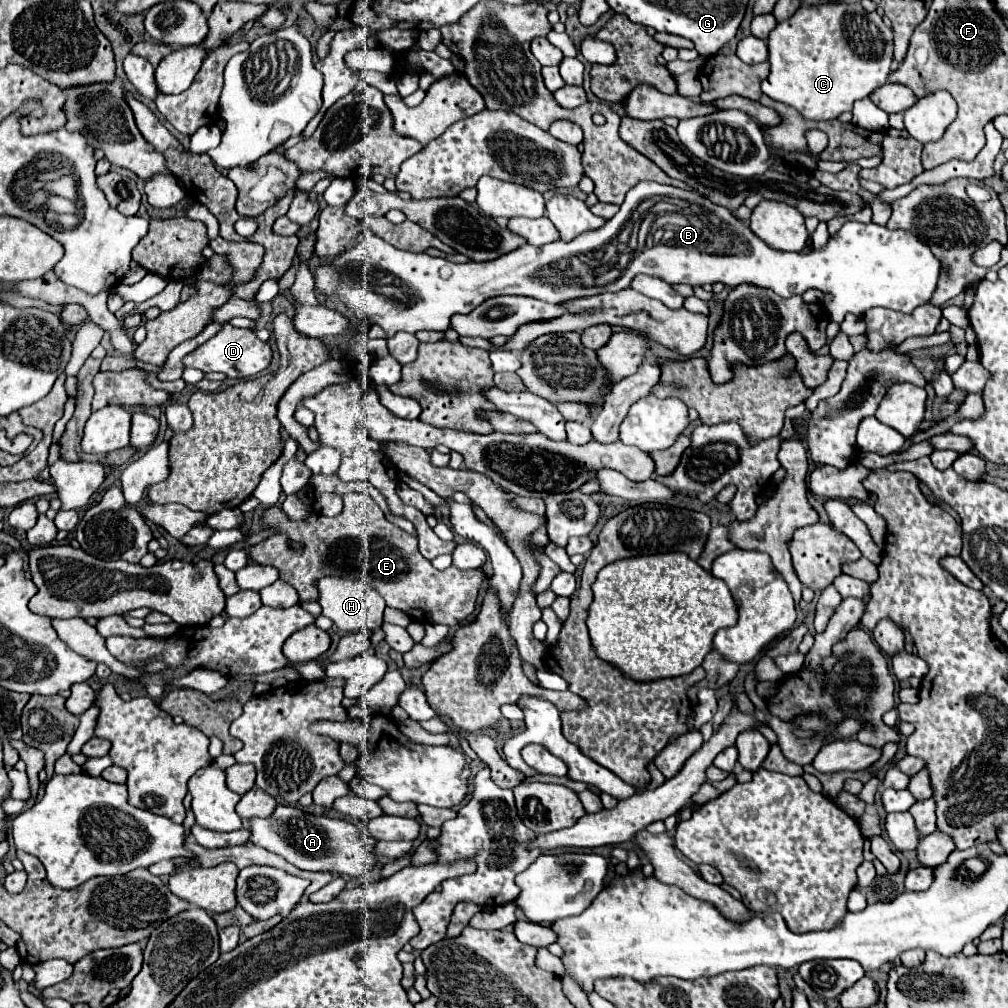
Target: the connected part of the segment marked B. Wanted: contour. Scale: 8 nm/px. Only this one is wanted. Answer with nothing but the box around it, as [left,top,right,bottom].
[314,182,938,338]

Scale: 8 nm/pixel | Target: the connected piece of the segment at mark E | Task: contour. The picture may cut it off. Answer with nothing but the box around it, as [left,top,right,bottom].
[250,492,488,626]

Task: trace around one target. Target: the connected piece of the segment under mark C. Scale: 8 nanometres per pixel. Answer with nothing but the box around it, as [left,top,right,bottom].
[762,4,892,122]

